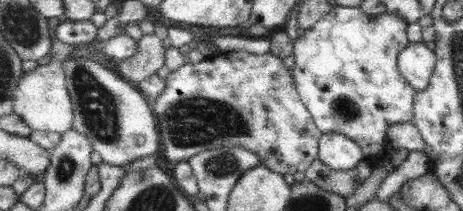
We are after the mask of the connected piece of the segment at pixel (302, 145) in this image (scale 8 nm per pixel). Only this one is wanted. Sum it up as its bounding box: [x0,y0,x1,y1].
[152,51,324,174]

